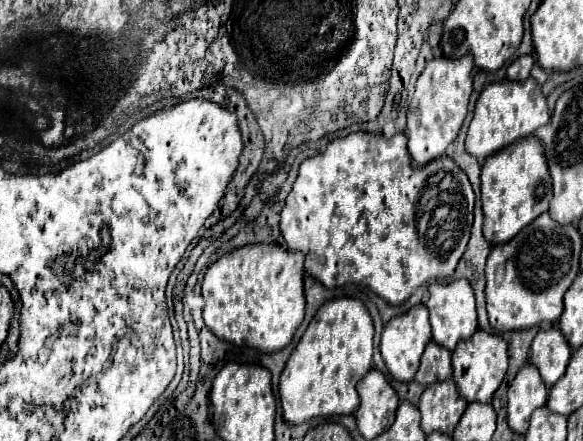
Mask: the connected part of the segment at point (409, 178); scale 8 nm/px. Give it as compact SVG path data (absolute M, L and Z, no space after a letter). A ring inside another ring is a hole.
M358 131L330 141L324 153L300 165L298 179L282 209L280 231L290 251L306 255L306 273L326 287L362 283L390 305L400 305L422 283L454 273L470 237L472 211L472 185L450 157L442 155L420 167L406 149L406 133L396 133L388 139Z

